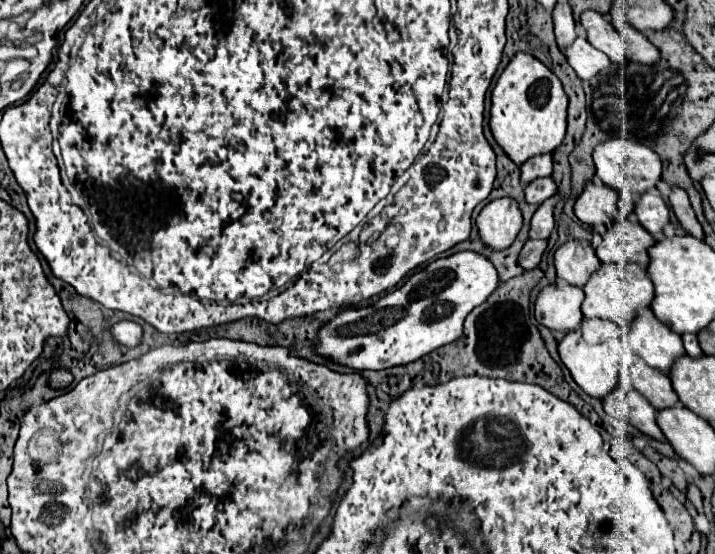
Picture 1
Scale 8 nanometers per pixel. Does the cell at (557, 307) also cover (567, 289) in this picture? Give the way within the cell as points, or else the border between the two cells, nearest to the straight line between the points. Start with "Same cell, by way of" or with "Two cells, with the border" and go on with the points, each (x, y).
Same cell, by way of (559, 302)

